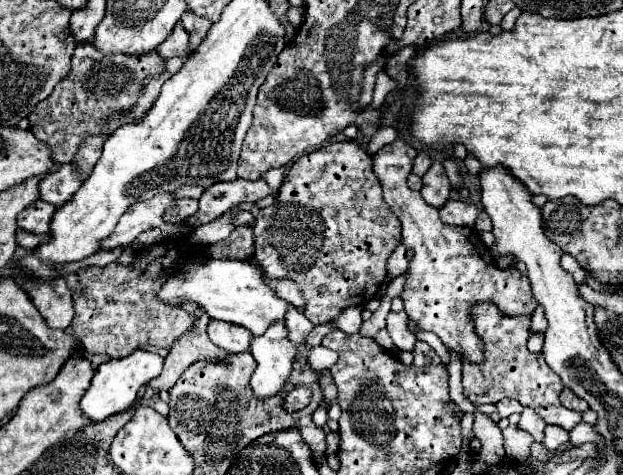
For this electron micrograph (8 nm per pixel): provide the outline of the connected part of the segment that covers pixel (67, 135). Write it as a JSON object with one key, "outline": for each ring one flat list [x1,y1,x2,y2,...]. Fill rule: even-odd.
{"outline":[[89,42,79,44,71,60,69,76,55,86,47,102,39,102,35,112,29,114,29,130,39,142,51,148,53,162,67,164,75,156,79,142,83,142,87,134,99,134,105,118,111,114,129,110,141,94,141,80,161,74,163,68,165,60,159,58,157,52,151,52,143,58,131,58,125,54,103,56]]}

